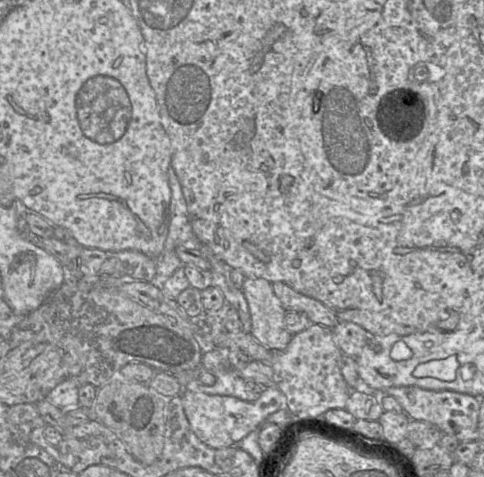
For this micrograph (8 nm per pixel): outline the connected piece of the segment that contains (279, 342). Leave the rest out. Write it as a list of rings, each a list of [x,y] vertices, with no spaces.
[[[246,278],[241,289],[250,314],[249,333],[272,352],[281,352],[293,335],[285,325],[286,310],[275,295],[272,283],[258,278]]]

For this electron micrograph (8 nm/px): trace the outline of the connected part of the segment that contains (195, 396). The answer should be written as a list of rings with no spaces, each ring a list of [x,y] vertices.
[[[265,387],[260,397],[247,402],[230,396],[208,395],[184,389],[178,397],[190,428],[198,439],[211,448],[221,449],[241,441],[257,429],[266,418],[279,410],[287,410],[285,395],[276,387]]]

